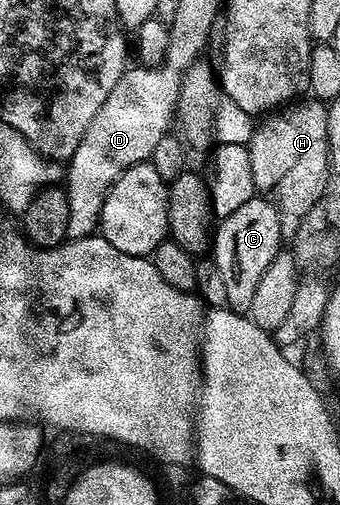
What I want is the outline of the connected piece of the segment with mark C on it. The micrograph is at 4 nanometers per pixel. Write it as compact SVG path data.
M269 197L250 198L248 204L236 208L232 216L221 219L212 234L212 261L220 268L220 276L224 279L226 306L240 315L245 315L252 308L252 300L264 272L268 271L284 246L277 205L266 198Z

